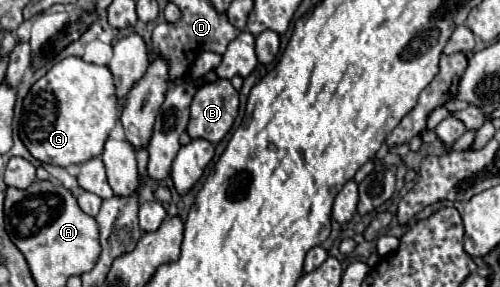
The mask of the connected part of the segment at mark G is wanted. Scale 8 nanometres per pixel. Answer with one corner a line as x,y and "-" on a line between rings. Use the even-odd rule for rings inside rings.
67,57
53,65
49,73
41,77
27,93
23,101
19,135
37,161
69,167
73,163
81,165
93,157
99,157
117,119
119,109
111,71
79,57

